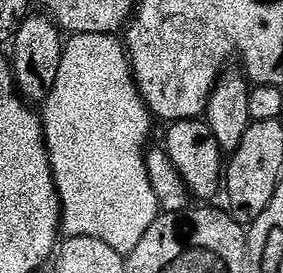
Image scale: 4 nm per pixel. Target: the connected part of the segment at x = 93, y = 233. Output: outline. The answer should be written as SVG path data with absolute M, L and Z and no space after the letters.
M72 34L66 39L61 56L61 66L58 69L57 80L53 83L51 94L46 102L41 106L41 117L43 119L43 131L47 141L47 151L49 152L49 164L53 168L53 180L57 184L57 192L61 200L63 209L63 220L61 230L67 238L92 238L101 240L101 244L109 244L119 254L124 256L131 254L137 244L141 244L141 236L149 232L156 218L161 211L157 204L157 195L153 192L153 187L149 184L149 172L147 171L147 156L145 151L148 149L147 141L151 138L151 122L153 115L148 110L143 97L139 91L139 86L135 82L135 73L131 71L131 59L127 56L127 47L116 35L113 34Z

